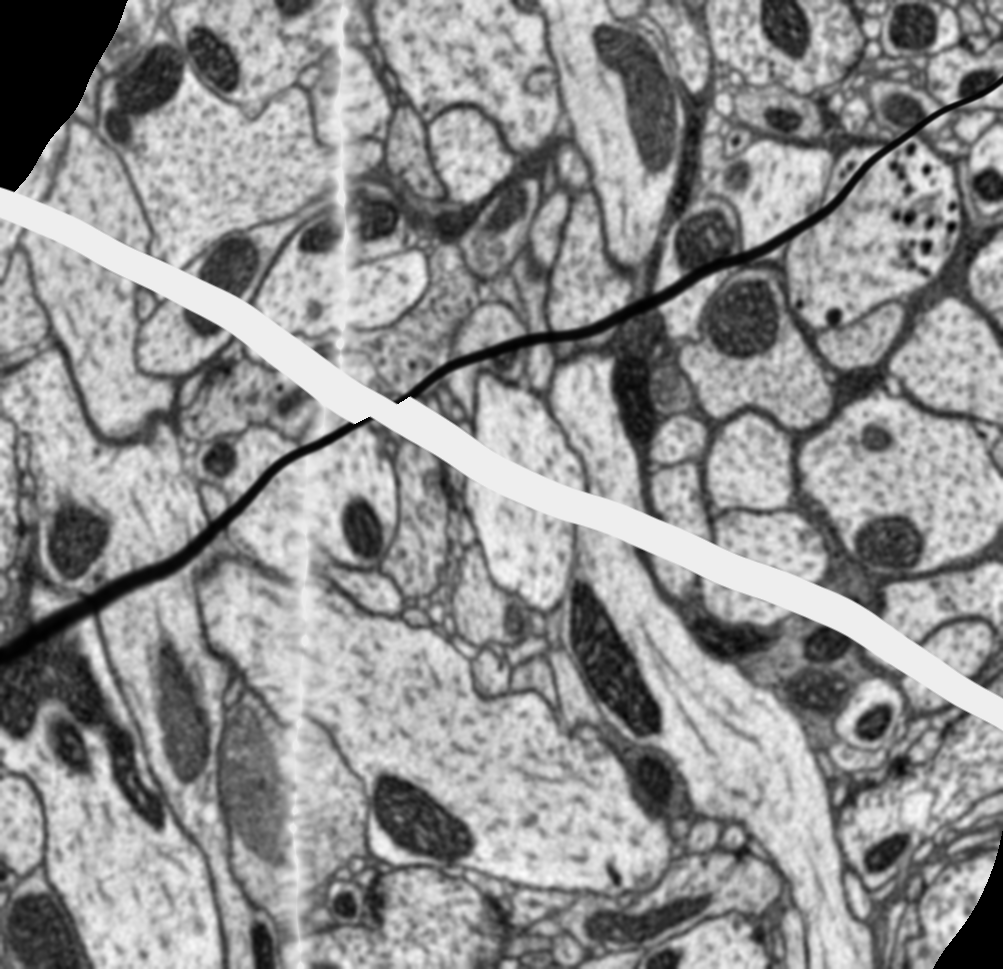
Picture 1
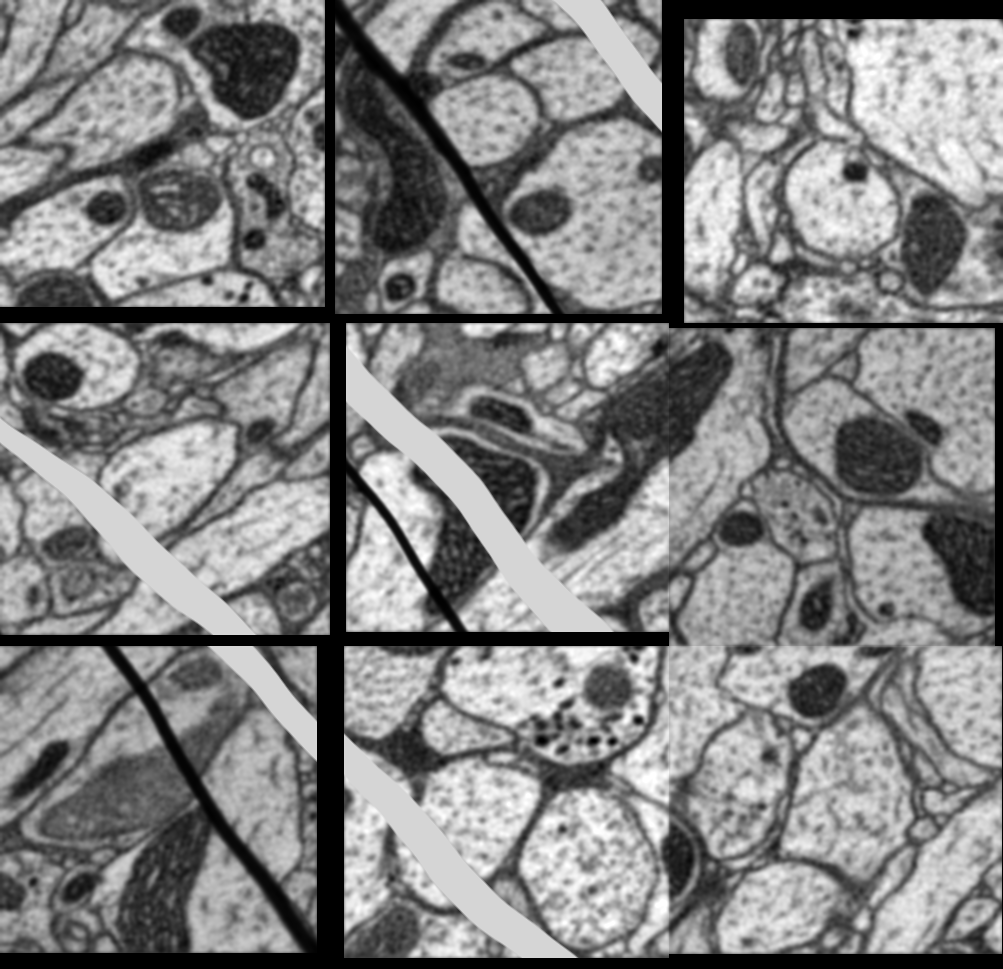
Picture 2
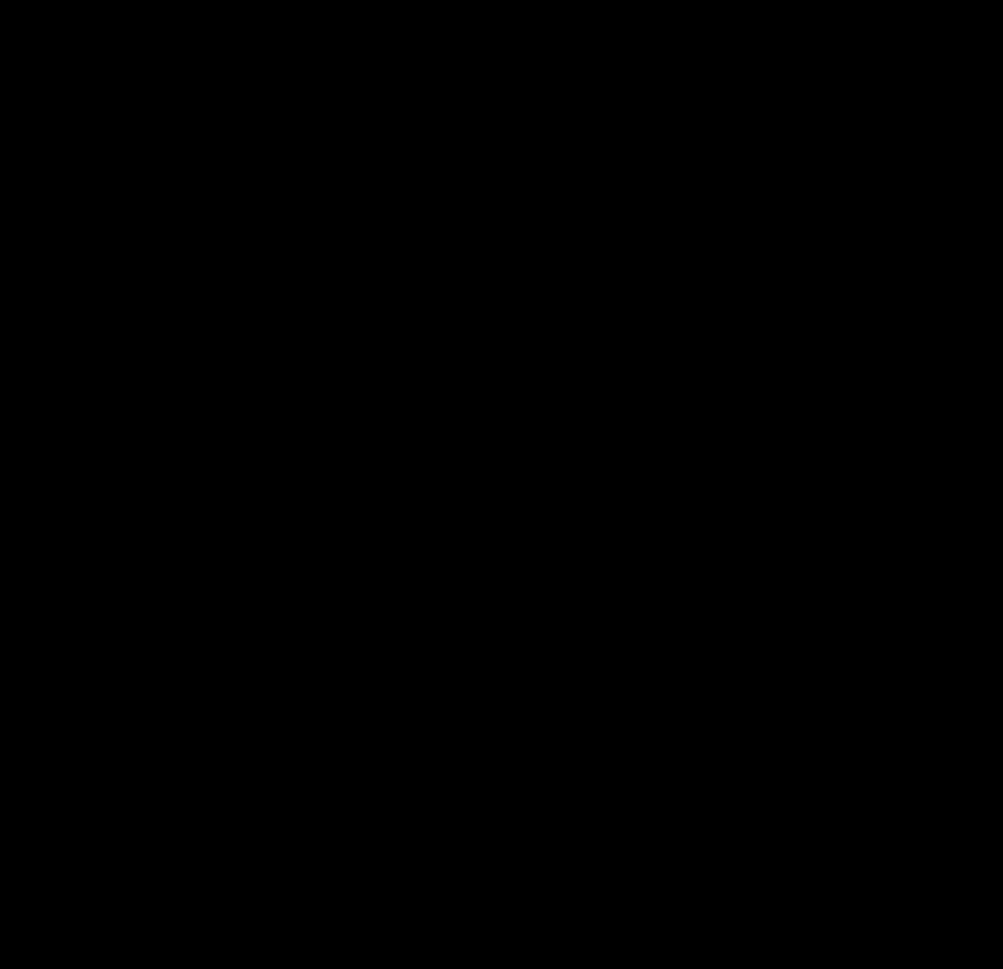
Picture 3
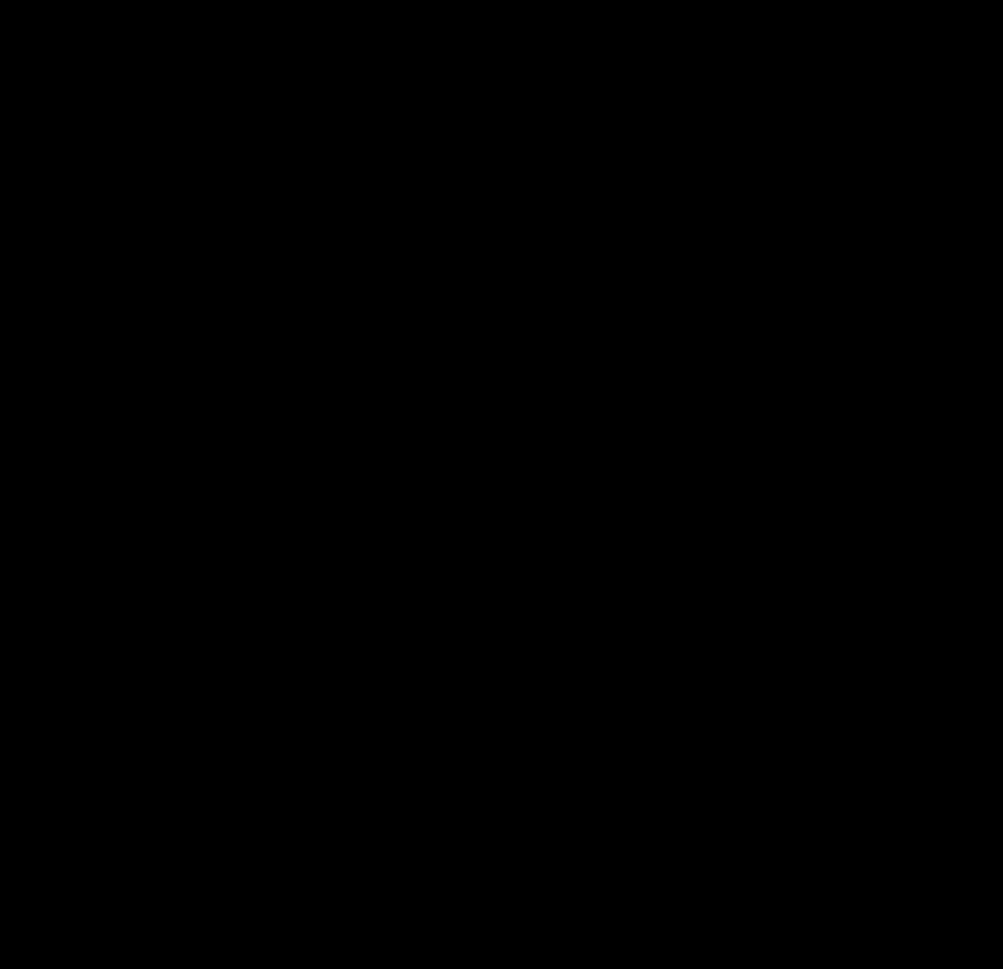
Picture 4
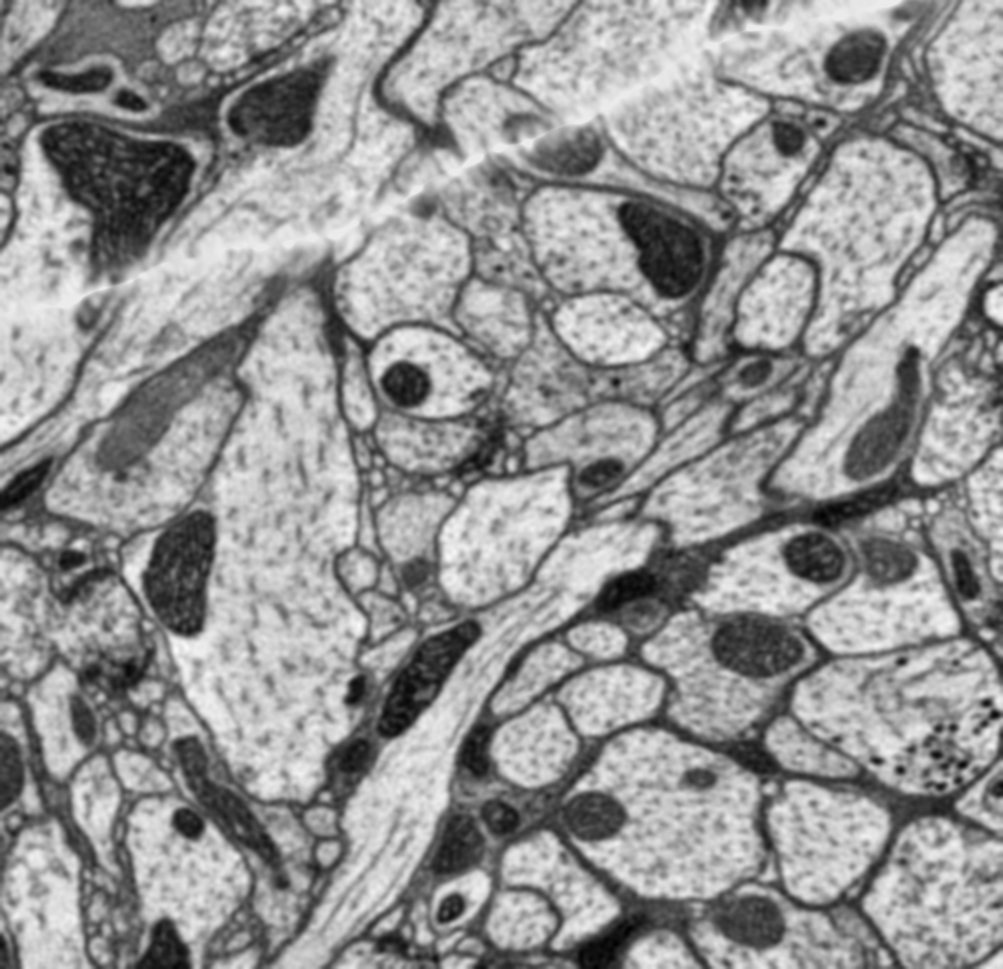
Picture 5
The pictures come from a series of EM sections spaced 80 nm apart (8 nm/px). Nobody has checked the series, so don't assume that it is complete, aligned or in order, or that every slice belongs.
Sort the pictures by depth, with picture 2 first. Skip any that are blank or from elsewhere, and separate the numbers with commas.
2, 5, 1

